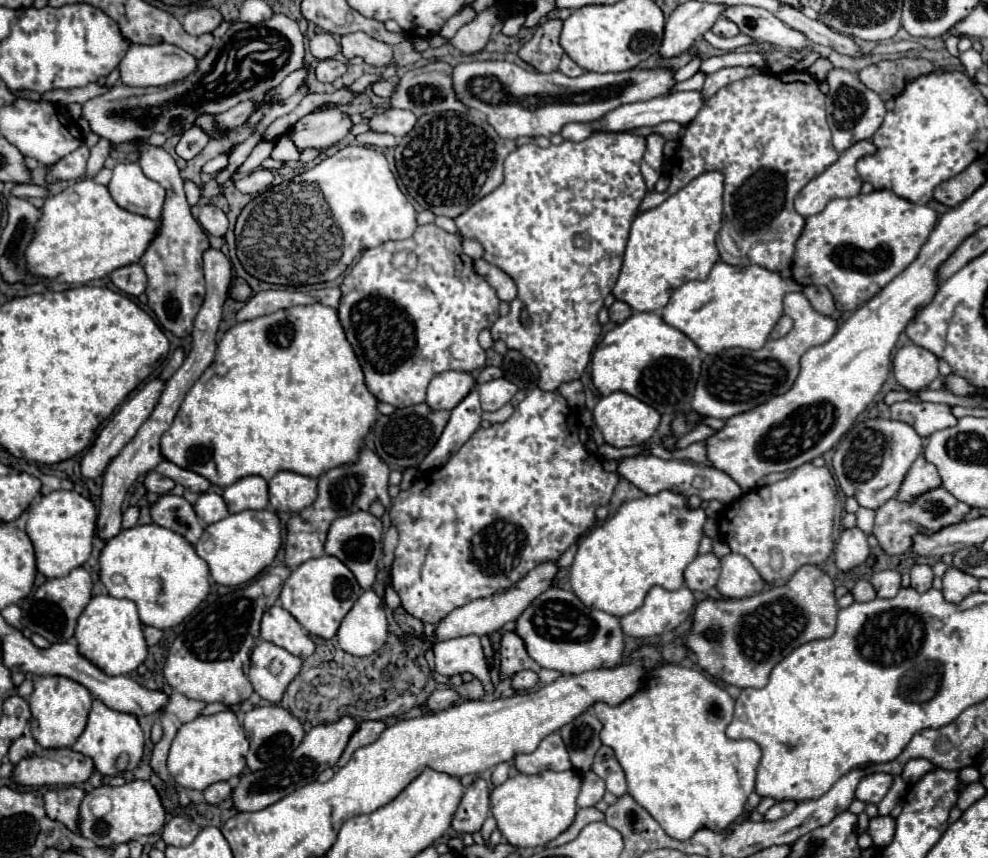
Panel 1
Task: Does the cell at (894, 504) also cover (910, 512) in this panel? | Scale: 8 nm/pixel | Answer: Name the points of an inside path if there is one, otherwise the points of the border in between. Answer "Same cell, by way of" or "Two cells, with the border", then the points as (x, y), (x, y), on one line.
Same cell, by way of (906, 510)

